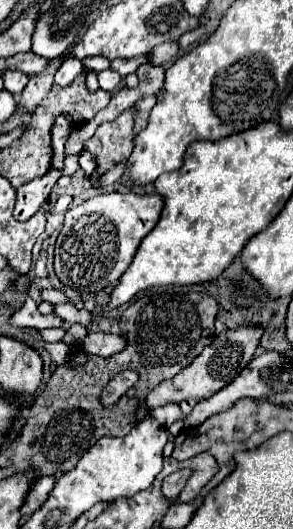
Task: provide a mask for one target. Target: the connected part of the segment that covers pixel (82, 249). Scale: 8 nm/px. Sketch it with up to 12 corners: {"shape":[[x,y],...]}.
{"shape":[[102,193],[66,211],[54,271],[116,285],[156,227],[158,193]]}

